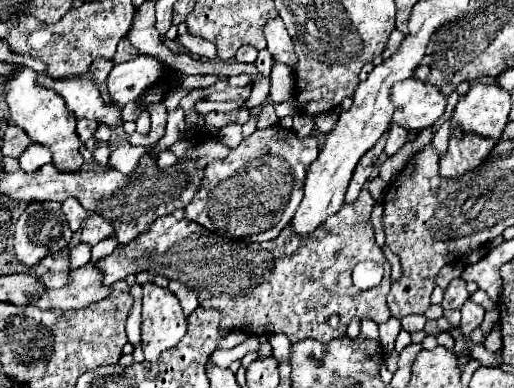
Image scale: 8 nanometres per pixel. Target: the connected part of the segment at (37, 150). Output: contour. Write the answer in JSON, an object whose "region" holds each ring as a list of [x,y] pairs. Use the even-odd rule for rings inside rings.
{"region":[[[32,143],[32,145],[18,157],[18,161],[20,161],[20,169],[24,169],[26,173],[30,173],[30,171],[36,171],[36,169],[42,167],[42,165],[52,163],[52,153],[48,151],[48,147]]]}

